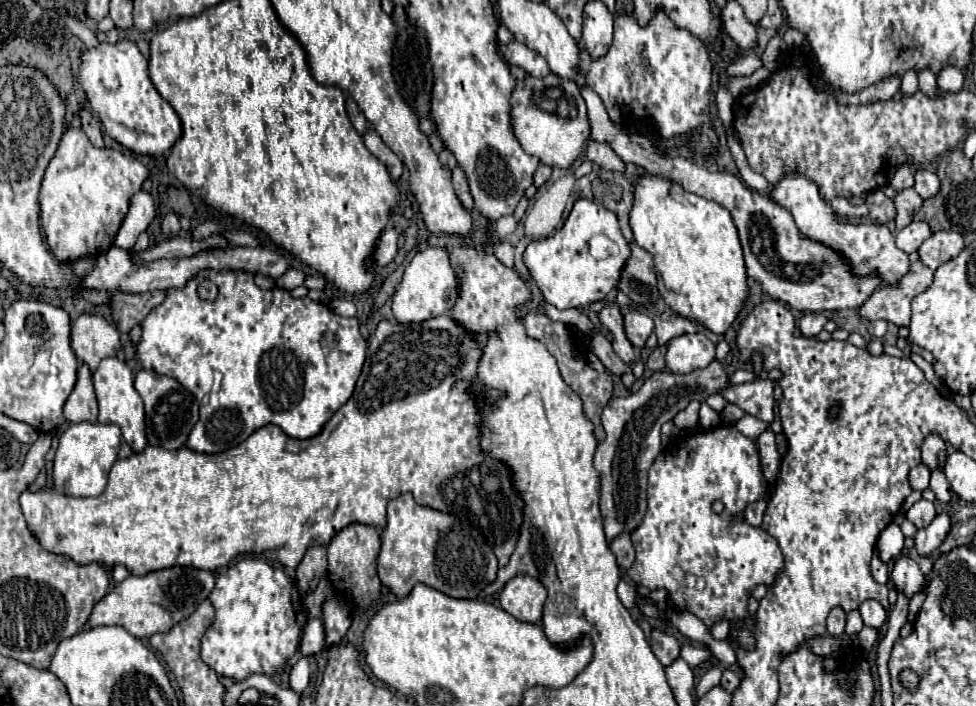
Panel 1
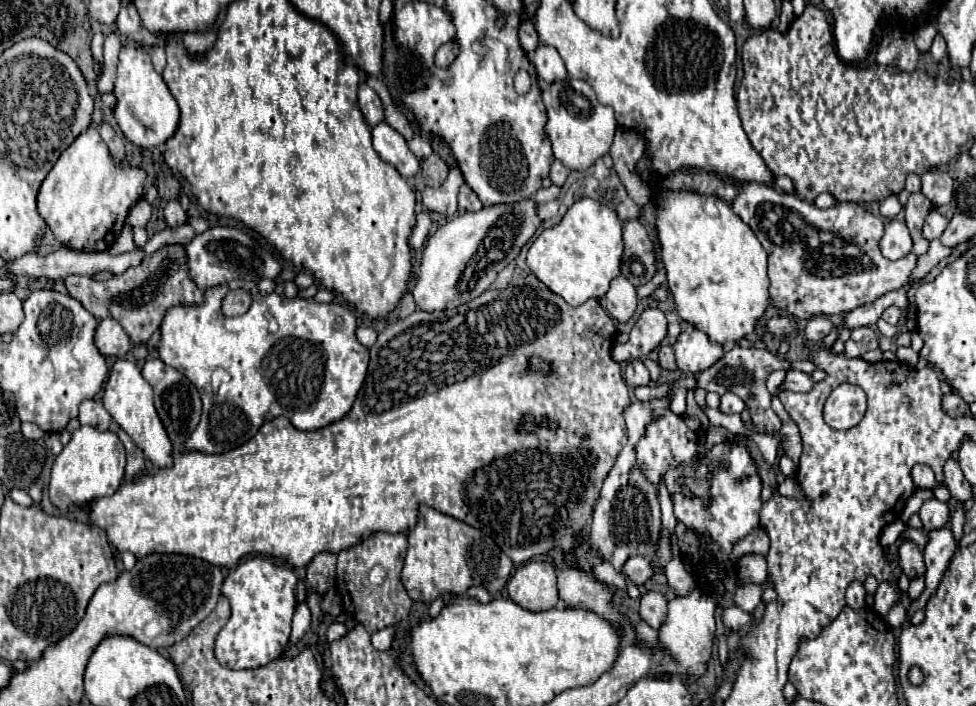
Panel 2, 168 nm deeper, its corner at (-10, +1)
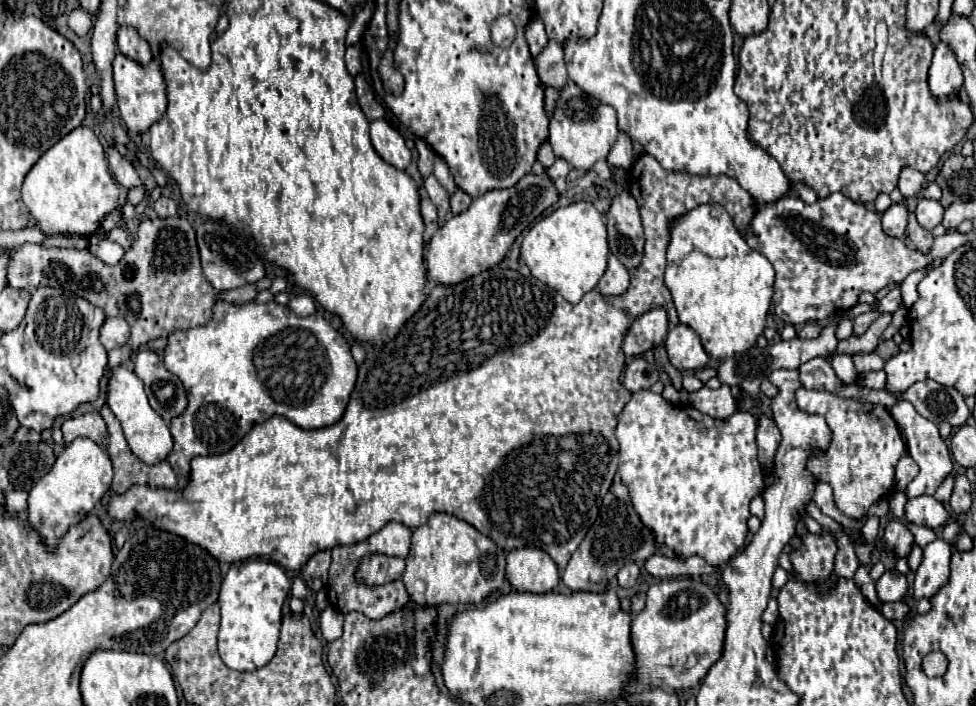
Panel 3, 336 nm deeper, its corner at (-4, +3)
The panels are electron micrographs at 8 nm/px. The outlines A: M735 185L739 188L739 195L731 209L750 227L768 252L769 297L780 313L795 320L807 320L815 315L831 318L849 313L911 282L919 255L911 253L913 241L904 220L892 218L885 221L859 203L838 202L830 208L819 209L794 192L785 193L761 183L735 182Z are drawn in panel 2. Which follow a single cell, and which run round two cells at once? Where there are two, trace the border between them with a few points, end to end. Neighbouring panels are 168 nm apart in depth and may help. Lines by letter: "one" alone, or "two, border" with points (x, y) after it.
A: two, border (885, 221), (879, 243), (881, 252), (891, 259), (897, 259), (908, 252), (910, 253)

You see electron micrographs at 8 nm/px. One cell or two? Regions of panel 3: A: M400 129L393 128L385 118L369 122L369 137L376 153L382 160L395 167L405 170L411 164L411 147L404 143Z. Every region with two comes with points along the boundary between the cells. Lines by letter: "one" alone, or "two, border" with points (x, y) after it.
A: one

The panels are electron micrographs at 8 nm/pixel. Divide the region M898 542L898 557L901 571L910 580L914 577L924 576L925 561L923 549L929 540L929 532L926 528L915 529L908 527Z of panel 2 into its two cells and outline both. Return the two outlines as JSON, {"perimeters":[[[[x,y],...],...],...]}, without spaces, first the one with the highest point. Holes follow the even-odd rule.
{"perimeters":[[[[908,527],[900,536],[900,540],[906,541],[906,539],[910,539],[911,541],[914,541],[922,551],[929,540],[929,532],[924,527],[921,529]]],[[[906,539],[906,541],[900,540],[898,543],[898,557],[901,571],[910,580],[914,579],[914,577],[924,576],[925,561],[920,547],[910,539]]]]}

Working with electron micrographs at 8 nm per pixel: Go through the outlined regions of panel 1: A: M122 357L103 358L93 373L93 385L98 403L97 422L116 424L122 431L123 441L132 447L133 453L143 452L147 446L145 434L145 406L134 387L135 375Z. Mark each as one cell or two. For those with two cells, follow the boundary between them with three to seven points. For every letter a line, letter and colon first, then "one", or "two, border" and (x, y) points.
A: one

